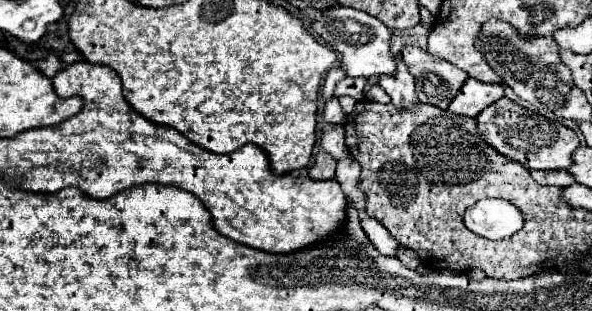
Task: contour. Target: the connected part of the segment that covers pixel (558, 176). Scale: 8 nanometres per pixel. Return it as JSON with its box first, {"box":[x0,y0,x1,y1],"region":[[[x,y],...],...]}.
{"box":[531,171,575,187],"region":[[[531,171],[531,177],[539,183],[539,185],[557,185],[557,187],[569,187],[575,183],[573,175],[569,175],[569,171]]]}

